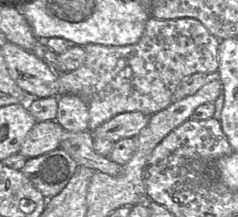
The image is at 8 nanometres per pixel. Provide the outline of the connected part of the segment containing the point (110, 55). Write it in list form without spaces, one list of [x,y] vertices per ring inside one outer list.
[[[151,16],[146,22],[141,39],[135,44],[126,46],[86,44],[82,46],[86,52],[86,60],[78,69],[58,75],[59,95],[76,95],[86,103],[89,110],[87,131],[90,132],[121,113],[139,111],[151,116],[173,102],[174,92],[185,77],[195,73],[217,74],[220,41],[198,19],[188,17],[157,19]]]

